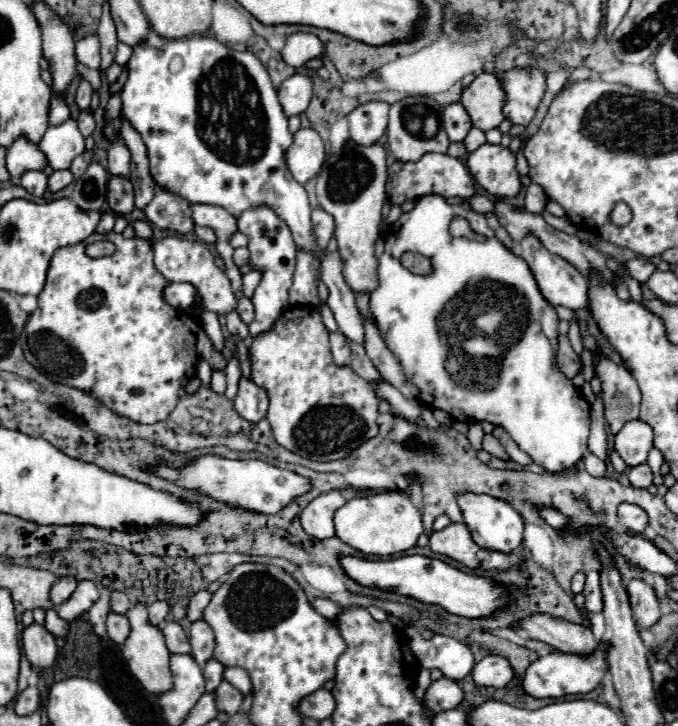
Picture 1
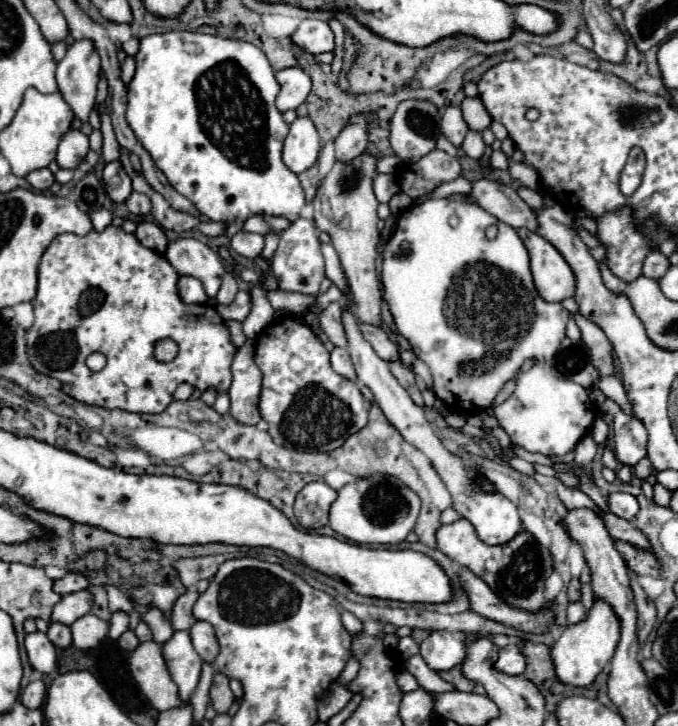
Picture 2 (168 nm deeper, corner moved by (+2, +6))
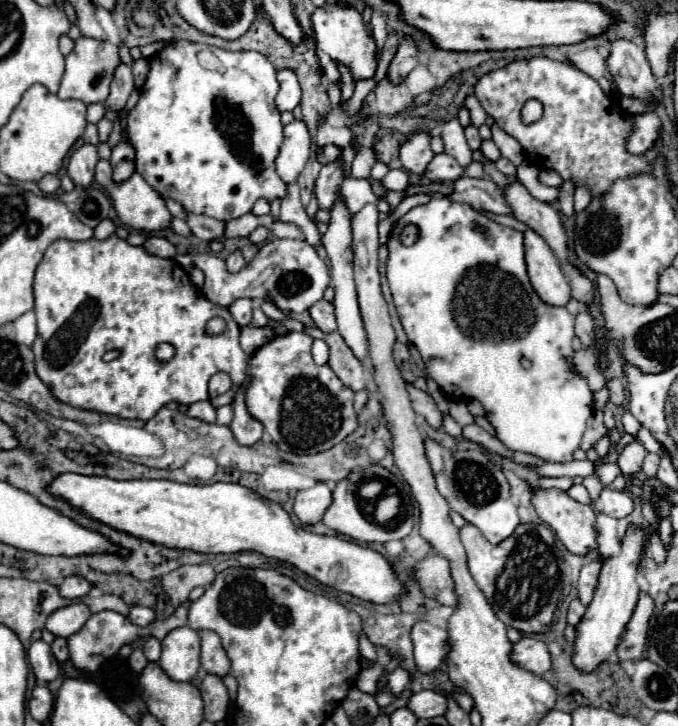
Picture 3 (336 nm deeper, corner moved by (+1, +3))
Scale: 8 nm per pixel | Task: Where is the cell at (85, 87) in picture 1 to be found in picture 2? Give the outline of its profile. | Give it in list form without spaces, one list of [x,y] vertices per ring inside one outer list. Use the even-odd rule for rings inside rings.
[[[90,40],[74,42],[56,68],[58,90],[82,122],[88,120],[88,114],[96,102],[98,72],[100,60]]]

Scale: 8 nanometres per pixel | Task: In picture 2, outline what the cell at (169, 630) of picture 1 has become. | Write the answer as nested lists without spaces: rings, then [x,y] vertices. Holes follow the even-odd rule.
[[[152,608],[146,614],[142,614],[142,620],[146,620],[146,624],[150,626],[150,630],[154,634],[154,640],[158,644],[164,644],[164,642],[168,642],[172,638],[174,628],[172,628],[170,620],[158,608]]]

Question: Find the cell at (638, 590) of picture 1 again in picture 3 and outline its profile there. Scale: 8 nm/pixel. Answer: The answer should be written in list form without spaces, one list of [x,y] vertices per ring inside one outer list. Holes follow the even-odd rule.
[[[639,593],[639,603],[635,607],[635,613],[631,621],[625,625],[625,631],[617,645],[617,655],[621,661],[641,659],[647,643],[647,629],[649,629],[649,617],[653,613],[653,607],[655,607],[653,599],[647,593]]]

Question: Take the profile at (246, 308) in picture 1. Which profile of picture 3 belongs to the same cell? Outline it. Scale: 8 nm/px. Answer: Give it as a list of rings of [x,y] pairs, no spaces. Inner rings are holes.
[[[237,299],[237,301],[229,307],[229,311],[231,311],[231,315],[235,317],[235,321],[239,323],[239,327],[251,323],[251,309],[253,309],[251,299]]]

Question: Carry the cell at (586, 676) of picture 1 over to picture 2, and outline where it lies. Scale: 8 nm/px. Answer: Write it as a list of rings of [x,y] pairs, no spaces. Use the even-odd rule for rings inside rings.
[[[596,600],[588,612],[588,618],[574,626],[566,626],[562,636],[554,642],[550,658],[554,662],[556,678],[568,686],[590,686],[596,680],[596,676],[604,670],[604,666],[612,660],[618,640],[620,640],[620,624],[616,614],[606,602]]]

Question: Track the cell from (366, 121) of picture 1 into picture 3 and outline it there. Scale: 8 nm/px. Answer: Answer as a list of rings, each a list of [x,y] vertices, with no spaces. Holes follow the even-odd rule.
[[[333,161],[329,165],[323,165],[319,171],[319,177],[315,179],[315,197],[319,209],[329,209],[335,201],[335,191],[341,187],[345,175],[343,175],[345,163]]]

